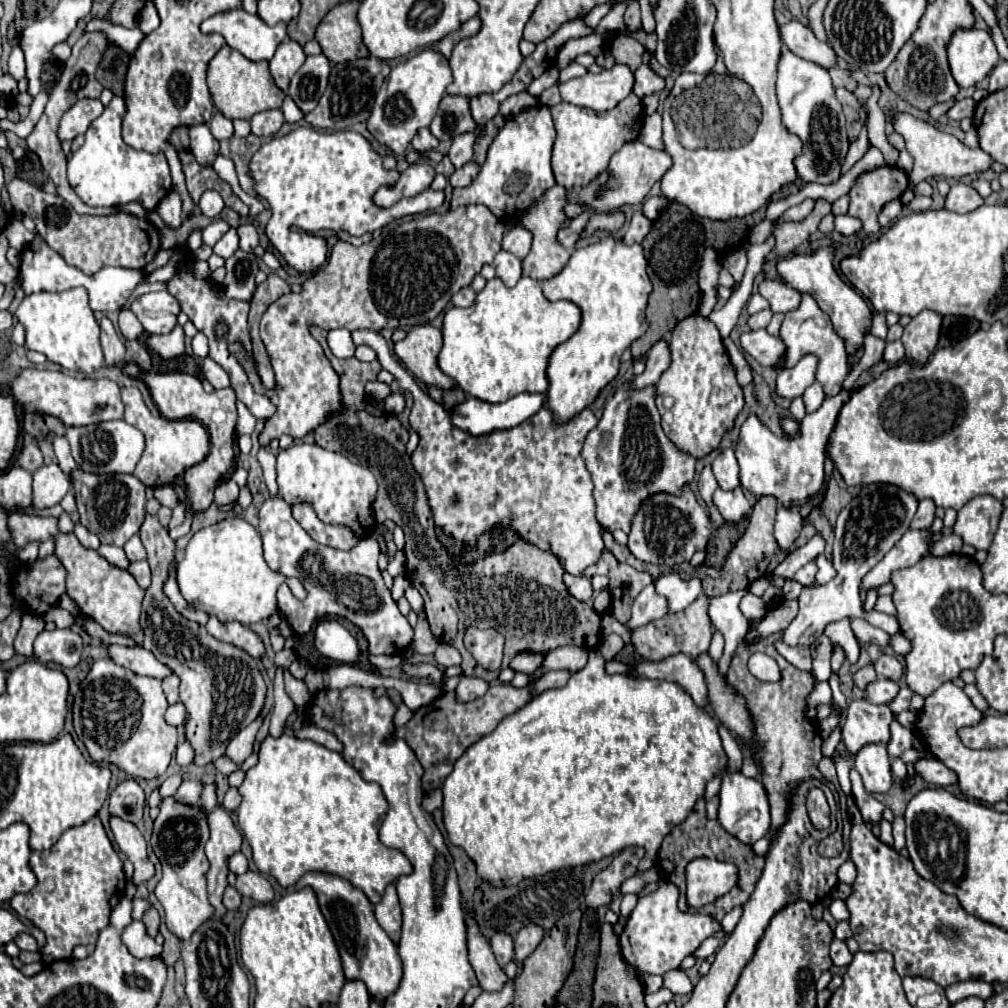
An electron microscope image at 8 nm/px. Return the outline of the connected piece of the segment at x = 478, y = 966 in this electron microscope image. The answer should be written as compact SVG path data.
M473 911L467 917L467 945L469 945L469 963L477 973L481 989L499 991L505 985L507 977L501 971L499 963L495 961L489 941L483 937L483 933L479 933L479 925L475 921Z

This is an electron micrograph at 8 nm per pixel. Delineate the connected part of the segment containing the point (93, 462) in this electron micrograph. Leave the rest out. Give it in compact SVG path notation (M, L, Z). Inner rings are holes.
M105 421L105 423L85 425L85 427L69 427L65 435L71 445L71 455L75 463L85 473L95 473L95 475L133 473L145 449L143 433L139 433L139 429L135 429L133 425L127 425L125 421Z

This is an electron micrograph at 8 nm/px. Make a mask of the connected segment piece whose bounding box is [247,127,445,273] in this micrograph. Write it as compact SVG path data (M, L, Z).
M297 127L287 135L273 137L271 141L263 143L261 149L249 159L249 175L255 183L257 197L263 197L271 205L271 218L266 225L265 233L271 239L271 243L277 247L277 251L283 255L283 259L301 273L315 273L325 261L327 261L327 243L323 237L307 235L317 233L323 229L329 231L347 231L353 237L361 237L365 233L373 233L379 227L389 225L395 219L401 219L405 215L415 213L427 213L435 211L443 205L445 193L425 189L417 197L403 197L393 207L383 209L373 203L373 195L379 187L391 187L399 179L397 169L385 169L381 165L381 155L373 149L373 145L359 135L357 131L333 131L333 133L319 133L313 127Z

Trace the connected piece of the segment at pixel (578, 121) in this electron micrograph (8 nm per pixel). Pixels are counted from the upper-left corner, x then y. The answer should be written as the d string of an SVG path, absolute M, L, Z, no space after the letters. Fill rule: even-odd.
M635 93L623 99L615 109L603 113L577 107L565 101L555 105L551 113L557 129L557 139L553 145L553 173L555 173L555 181L567 189L583 187L595 175L605 171L611 155L619 151L625 143L637 139L645 117L643 103Z

